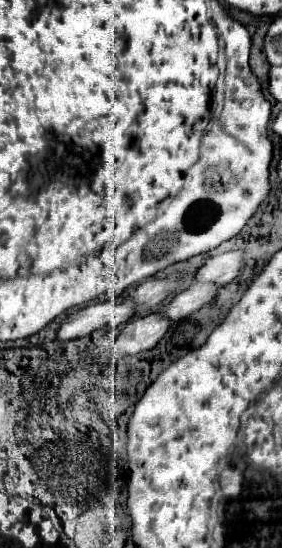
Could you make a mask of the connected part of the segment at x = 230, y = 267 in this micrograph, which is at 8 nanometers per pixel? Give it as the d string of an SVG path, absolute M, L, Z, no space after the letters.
M230 251L216 257L208 257L206 265L200 267L194 281L214 281L214 283L226 285L242 273L242 267L244 267L242 251Z

